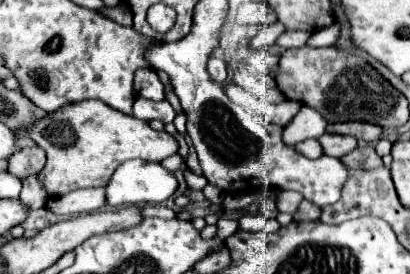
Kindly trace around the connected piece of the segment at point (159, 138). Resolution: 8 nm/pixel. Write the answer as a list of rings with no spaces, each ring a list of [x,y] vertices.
[[[96,100],[68,104],[36,122],[36,126],[32,126],[28,132],[16,132],[18,136],[28,136],[36,140],[36,144],[44,148],[48,162],[38,176],[52,198],[80,188],[106,186],[116,166],[126,160],[142,158],[150,162],[162,162],[164,158],[178,152],[176,138],[166,130],[158,132],[150,128],[148,122],[140,122],[138,118],[126,116]]]

